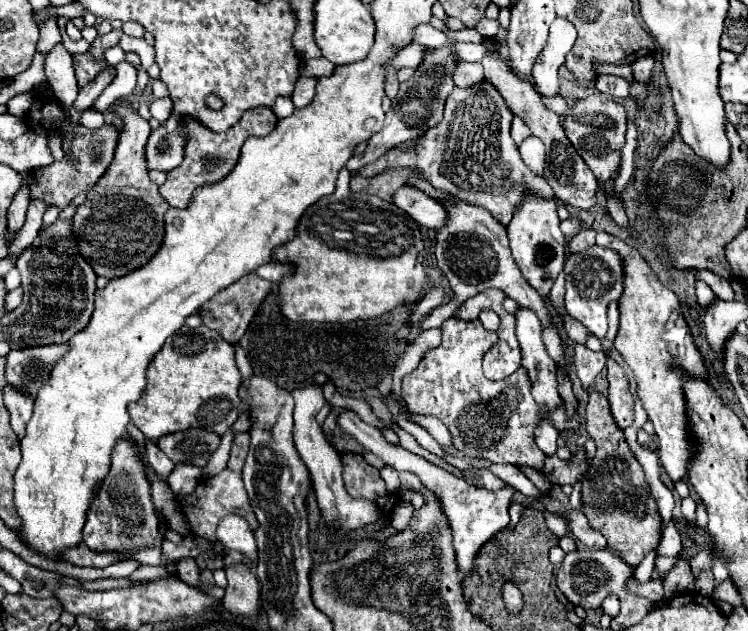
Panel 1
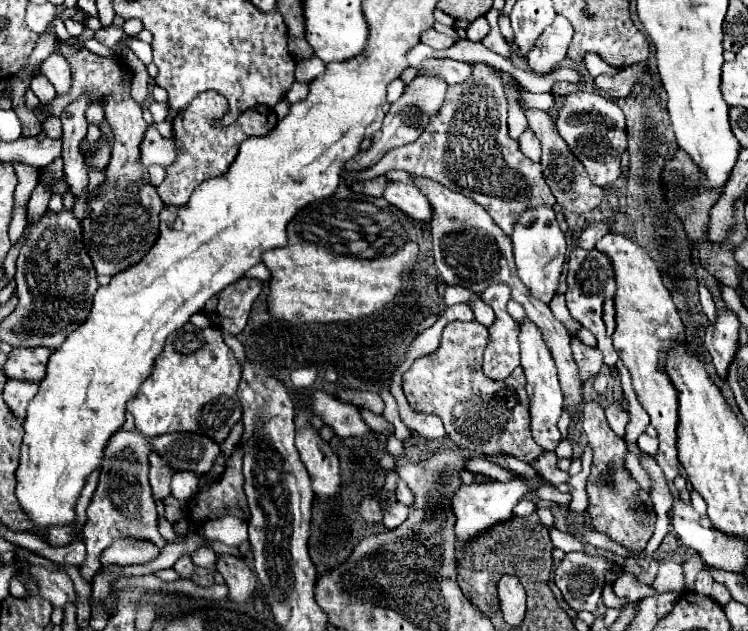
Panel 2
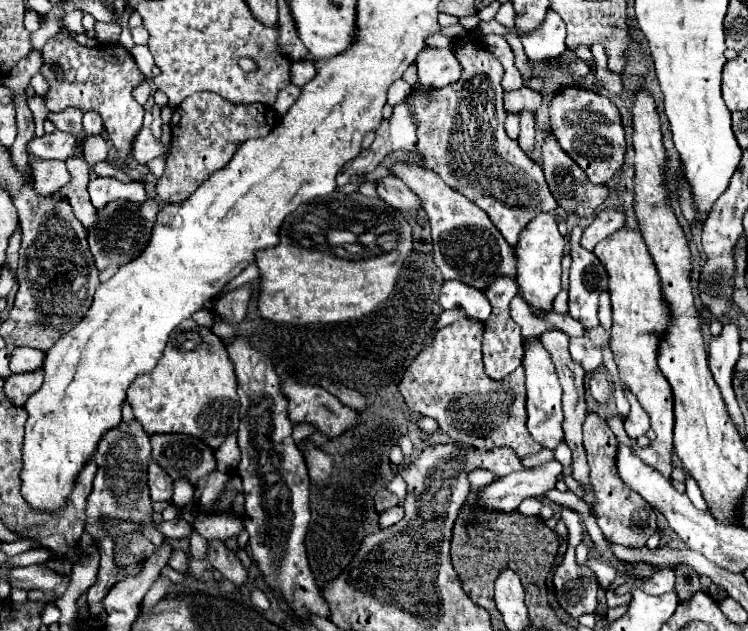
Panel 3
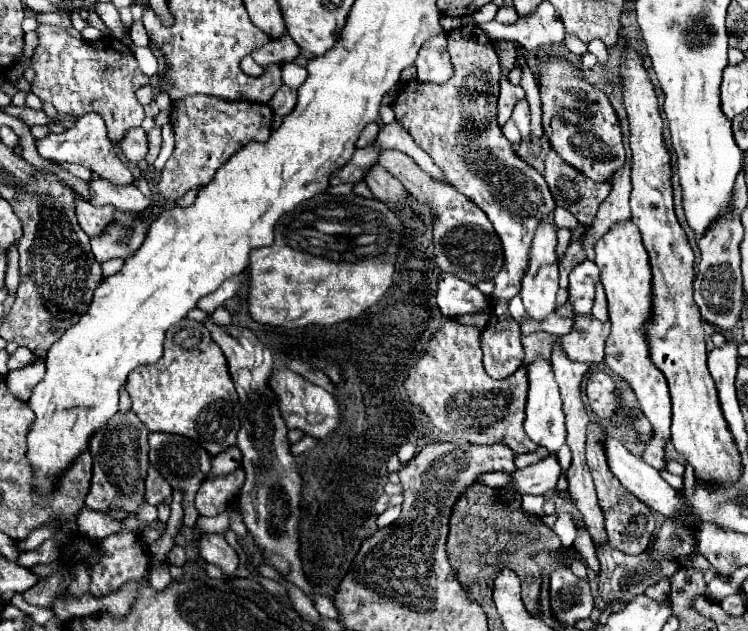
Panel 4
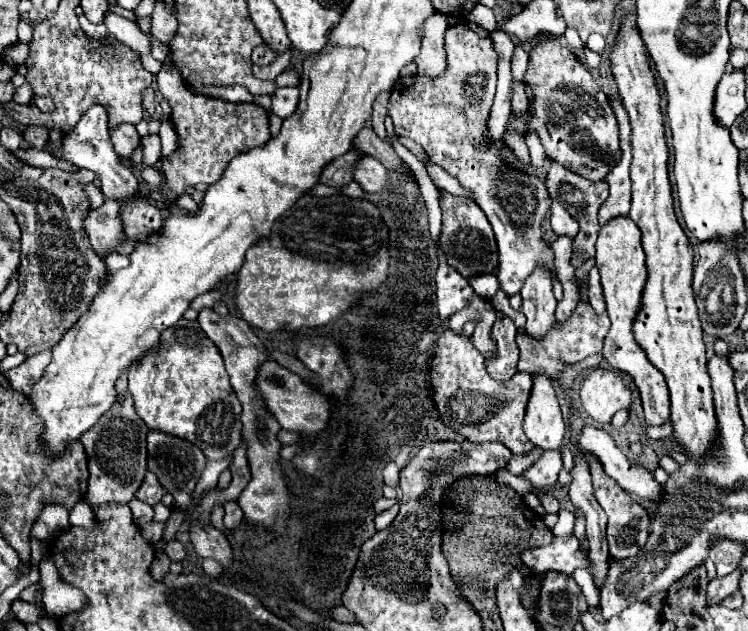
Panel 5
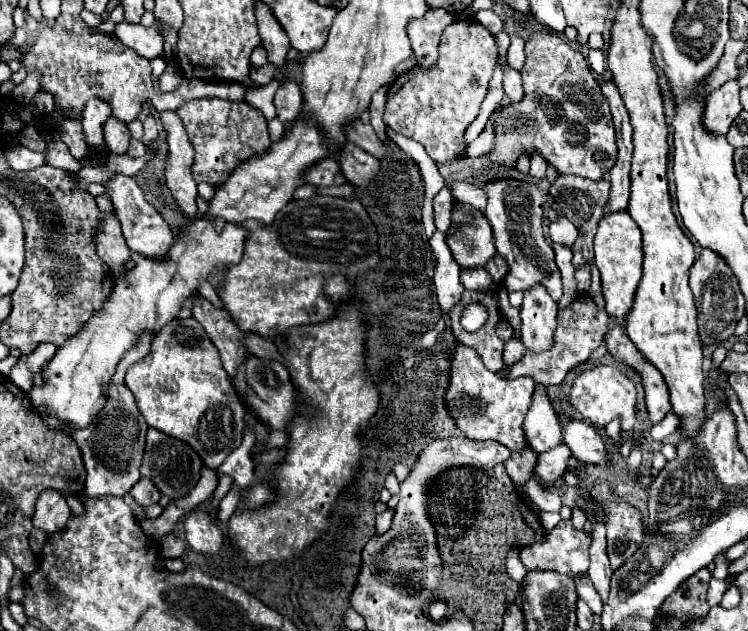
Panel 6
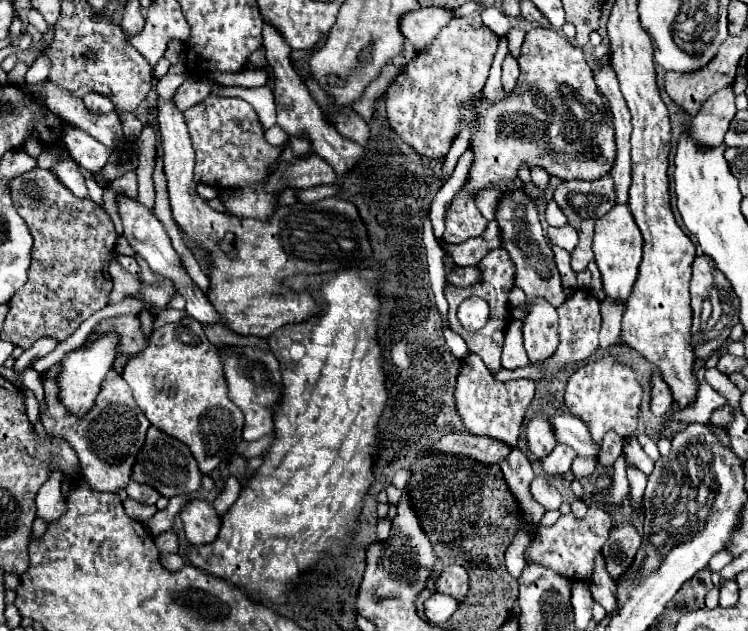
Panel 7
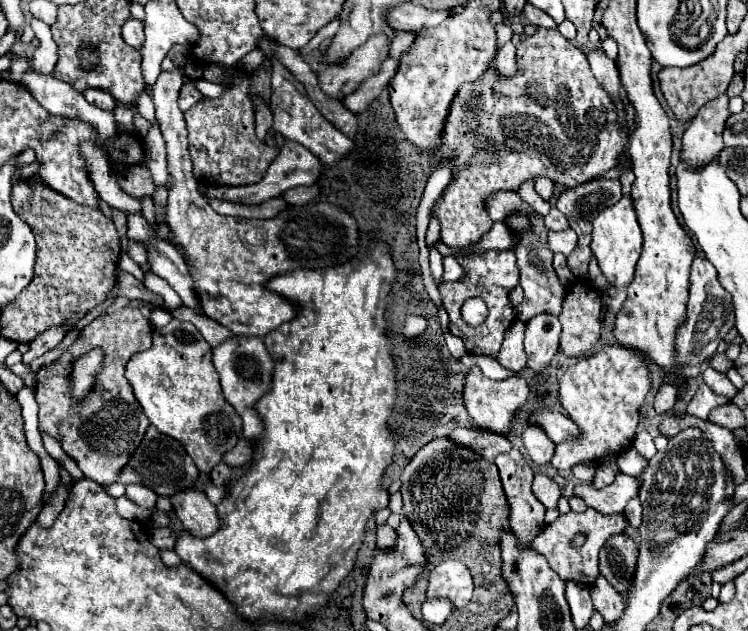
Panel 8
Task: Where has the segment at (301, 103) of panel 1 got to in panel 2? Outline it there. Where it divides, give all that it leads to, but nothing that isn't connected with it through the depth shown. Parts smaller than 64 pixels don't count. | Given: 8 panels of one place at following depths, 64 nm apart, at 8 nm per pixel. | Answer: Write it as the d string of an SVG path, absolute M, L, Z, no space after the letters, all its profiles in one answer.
M294 82L292 88L290 88L288 94L286 94L286 100L288 100L290 104L294 104L294 102L304 100L306 96L308 96L308 84L306 84L306 82Z

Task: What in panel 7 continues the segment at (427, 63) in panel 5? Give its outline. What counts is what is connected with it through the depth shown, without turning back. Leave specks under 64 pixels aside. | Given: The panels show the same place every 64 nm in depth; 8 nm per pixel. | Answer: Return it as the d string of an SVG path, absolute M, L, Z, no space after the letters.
M422 8L420 12L410 12L402 16L400 30L410 40L414 50L426 52L432 46L432 40L438 36L440 28L454 18L452 10L446 8Z

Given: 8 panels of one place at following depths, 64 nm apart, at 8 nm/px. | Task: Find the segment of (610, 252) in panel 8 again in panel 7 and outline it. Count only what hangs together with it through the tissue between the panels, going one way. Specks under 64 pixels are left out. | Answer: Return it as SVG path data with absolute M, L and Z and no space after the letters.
M616 204L608 214L604 214L596 222L594 232L594 258L602 274L604 292L612 300L628 300L628 294L632 292L632 286L638 278L638 266L642 260L643 238L640 228L636 228L636 222L632 220L632 214L626 204Z

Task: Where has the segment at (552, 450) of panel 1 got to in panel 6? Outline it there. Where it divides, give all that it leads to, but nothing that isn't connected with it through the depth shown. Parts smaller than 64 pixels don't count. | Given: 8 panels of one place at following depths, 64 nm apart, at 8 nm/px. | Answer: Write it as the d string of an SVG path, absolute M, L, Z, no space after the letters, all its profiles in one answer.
M536 386L530 410L524 418L524 434L530 448L536 452L552 450L562 442L560 416L556 412L556 404L550 398L548 386Z

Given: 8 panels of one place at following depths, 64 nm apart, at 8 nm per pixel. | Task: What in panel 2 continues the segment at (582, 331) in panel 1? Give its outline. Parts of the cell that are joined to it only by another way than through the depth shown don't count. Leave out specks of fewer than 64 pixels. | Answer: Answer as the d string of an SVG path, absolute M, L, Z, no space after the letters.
M557 294L552 300L552 310L554 310L554 316L568 328L570 336L574 338L576 336L576 330L580 330L580 322L576 322L574 318L570 315L570 312L566 306L566 299L564 294Z

